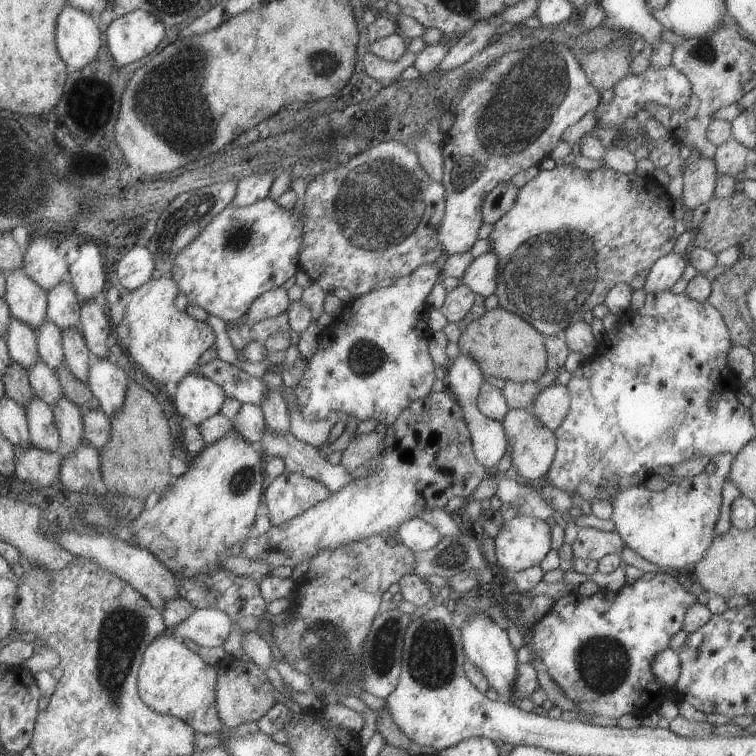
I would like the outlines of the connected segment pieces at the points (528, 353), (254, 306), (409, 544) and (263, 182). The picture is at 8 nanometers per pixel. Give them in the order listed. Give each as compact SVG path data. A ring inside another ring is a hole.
M499 306L486 310L466 325L458 338L458 349L479 366L483 377L493 376L511 382L536 382L546 371L544 335L523 318Z
M277 287L256 296L249 304L245 315L251 322L259 322L285 313L289 302L285 288Z
M411 517L396 528L399 540L412 552L421 552L433 548L439 542L440 534L433 526L419 517Z
M261 172L261 174L250 174L236 181L235 194L230 202L231 206L239 208L267 198L274 178L275 175L272 172Z

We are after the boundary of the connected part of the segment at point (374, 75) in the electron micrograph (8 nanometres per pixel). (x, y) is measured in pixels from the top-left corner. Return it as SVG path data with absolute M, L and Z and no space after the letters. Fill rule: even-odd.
M367 51L363 56L363 70L369 80L386 85L400 79L401 72L413 64L416 54L407 52L396 61L387 61Z

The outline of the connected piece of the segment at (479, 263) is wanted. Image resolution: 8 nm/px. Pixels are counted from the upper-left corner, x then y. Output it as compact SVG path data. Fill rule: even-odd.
M494 252L483 253L471 260L466 272L463 272L460 283L475 295L487 298L497 286L497 256Z

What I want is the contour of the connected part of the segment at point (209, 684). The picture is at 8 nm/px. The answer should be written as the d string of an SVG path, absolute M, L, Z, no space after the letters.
M174 635L155 637L155 640L152 640L151 644L148 644L143 651L143 658L137 675L139 698L143 701L143 704L160 715L169 715L183 720L194 732L211 734L212 732L224 732L225 730L219 716L217 716L215 685L215 666L203 662L193 646L186 645L183 640Z

